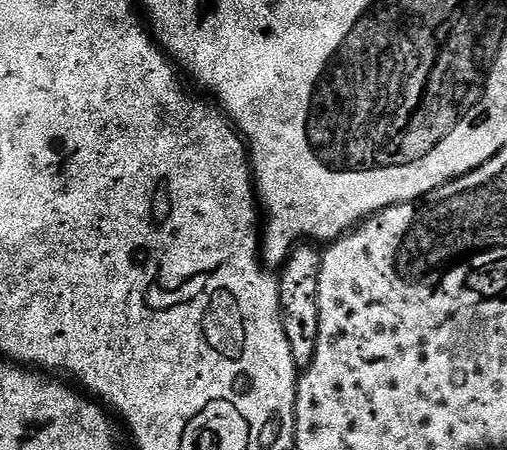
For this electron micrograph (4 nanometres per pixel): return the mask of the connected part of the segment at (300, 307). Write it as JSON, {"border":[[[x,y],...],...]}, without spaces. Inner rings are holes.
{"border":[[[300,243],[288,254],[288,260],[284,262],[278,273],[280,283],[280,316],[284,318],[284,330],[286,340],[290,342],[290,355],[294,355],[294,363],[297,370],[303,371],[314,363],[314,351],[318,351],[318,275],[320,274],[321,250],[312,243]]]}

